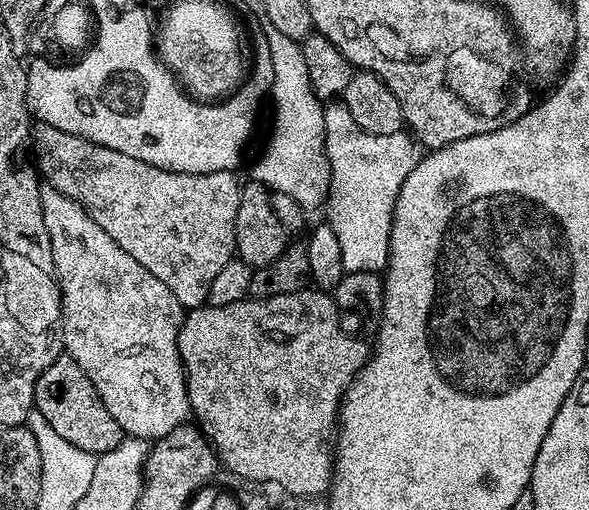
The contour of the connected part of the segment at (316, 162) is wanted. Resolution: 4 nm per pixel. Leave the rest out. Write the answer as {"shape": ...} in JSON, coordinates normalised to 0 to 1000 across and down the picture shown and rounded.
{"shape":[[[457,41],[447,43],[448,67],[452,69],[452,84],[458,84],[458,124],[465,124],[465,155],[462,157],[462,180],[458,184],[458,206],[462,198],[462,263],[455,269],[455,278],[448,284],[448,294],[441,300],[441,310],[428,324],[426,353],[441,357],[450,363],[462,378],[477,378],[479,382],[494,382],[518,414],[530,414],[552,400],[557,392],[557,369],[562,363],[562,327],[555,312],[555,296],[550,286],[550,206],[533,186],[530,165],[526,163],[526,147],[520,141],[520,116],[513,116],[513,100],[509,98],[509,82],[499,76],[486,76],[486,69],[479,69],[479,61],[472,61],[472,53],[465,53],[465,45]]]}

